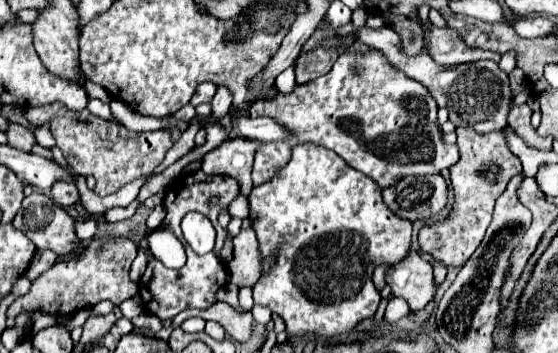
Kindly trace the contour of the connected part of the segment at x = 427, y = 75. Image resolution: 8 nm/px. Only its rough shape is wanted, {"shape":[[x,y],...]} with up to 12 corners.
{"shape":[[353,24],[337,30],[381,50],[421,82],[455,126],[507,126],[515,96],[493,60],[439,66],[407,56],[401,36]]}

